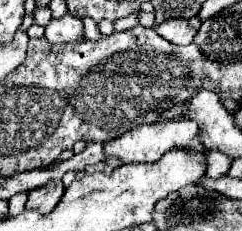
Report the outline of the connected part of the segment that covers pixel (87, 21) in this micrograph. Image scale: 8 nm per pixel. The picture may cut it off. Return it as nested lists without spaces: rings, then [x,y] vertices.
[[[84,17],[84,19],[82,19],[82,22],[84,25],[84,33],[86,39],[91,41],[98,41],[100,38],[102,38],[102,34],[98,29],[98,25],[93,21],[93,19]]]

